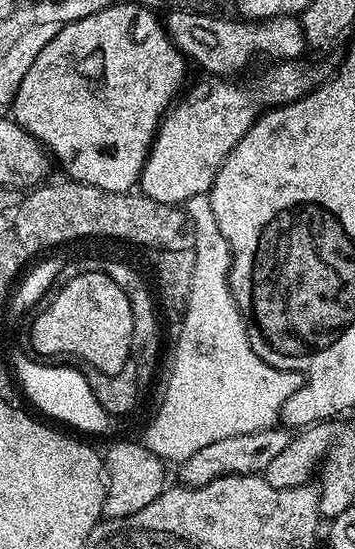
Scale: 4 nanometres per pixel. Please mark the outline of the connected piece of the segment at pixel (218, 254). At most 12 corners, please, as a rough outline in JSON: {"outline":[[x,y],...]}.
{"outline":[[208,194],[193,297],[144,445],[170,464],[265,431],[300,371],[267,365]]}

